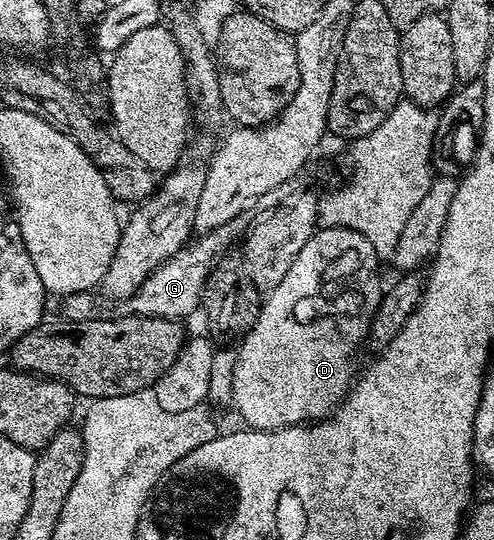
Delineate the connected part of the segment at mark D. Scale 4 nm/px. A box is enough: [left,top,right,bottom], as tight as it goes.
[231,226,381,430]

